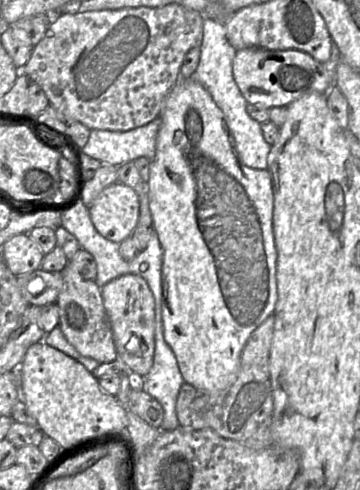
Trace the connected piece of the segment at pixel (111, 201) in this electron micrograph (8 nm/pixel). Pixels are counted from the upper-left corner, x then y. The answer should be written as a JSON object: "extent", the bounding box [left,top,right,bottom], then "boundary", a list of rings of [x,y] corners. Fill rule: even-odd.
{"extent":[88,182,139,243],"boundary":[[[115,182],[100,192],[88,210],[96,230],[104,238],[121,243],[136,228],[139,208],[137,193],[131,187]]]}

